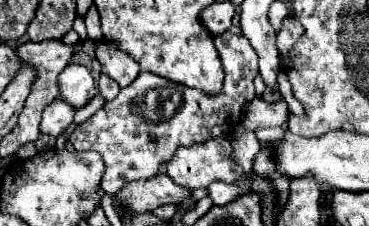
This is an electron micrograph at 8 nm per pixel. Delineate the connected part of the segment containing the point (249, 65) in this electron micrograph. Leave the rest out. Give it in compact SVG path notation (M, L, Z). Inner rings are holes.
M235 24L227 32L214 36L217 51L221 56L225 78L223 88L219 94L205 94L203 90L189 88L171 80L165 80L151 72L141 72L131 84L131 88L123 88L119 96L111 102L105 102L101 110L97 110L89 120L75 126L69 134L69 142L75 150L89 150L89 142L95 142L95 150L101 152L105 160L105 176L103 176L103 190L115 194L125 182L131 180L147 180L163 172L163 162L167 162L175 148L191 146L199 142L207 142L221 134L231 134L231 130L239 124L243 106L255 98L253 80L259 74L257 68L257 52L251 48L249 40L243 36L241 28ZM171 88L181 90L183 106L165 120L165 122L151 122L137 112L137 98L143 98L149 90Z

